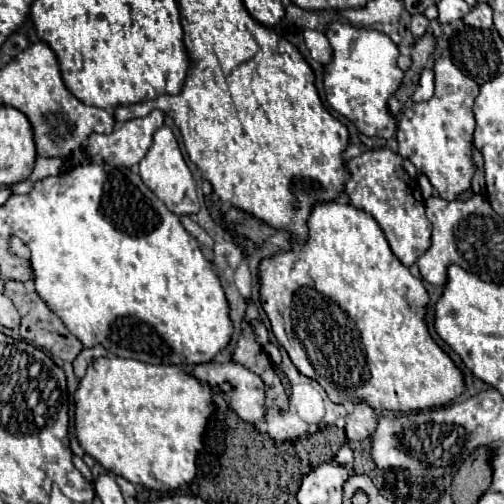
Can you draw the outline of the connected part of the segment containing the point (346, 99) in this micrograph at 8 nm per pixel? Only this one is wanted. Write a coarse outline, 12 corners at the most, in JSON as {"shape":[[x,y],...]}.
{"shape":[[329,23],[327,103],[389,139],[403,71],[381,31]]}

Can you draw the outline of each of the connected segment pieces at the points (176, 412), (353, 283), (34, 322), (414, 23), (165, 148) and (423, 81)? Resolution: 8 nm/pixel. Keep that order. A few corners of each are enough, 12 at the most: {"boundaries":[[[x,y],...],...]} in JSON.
{"boundaries":[[[115,355],[75,393],[79,445],[159,493],[195,479],[215,389]],[[311,209],[261,259],[273,335],[335,403],[465,391],[379,223]],[[25,283],[5,295],[21,313],[27,343],[75,361],[83,343]],[[425,15],[411,17],[413,37],[419,37],[425,33],[429,21]],[[157,129],[143,183],[177,215],[199,213],[197,185],[173,131]],[[433,71],[421,73],[413,101],[433,97]]]}

